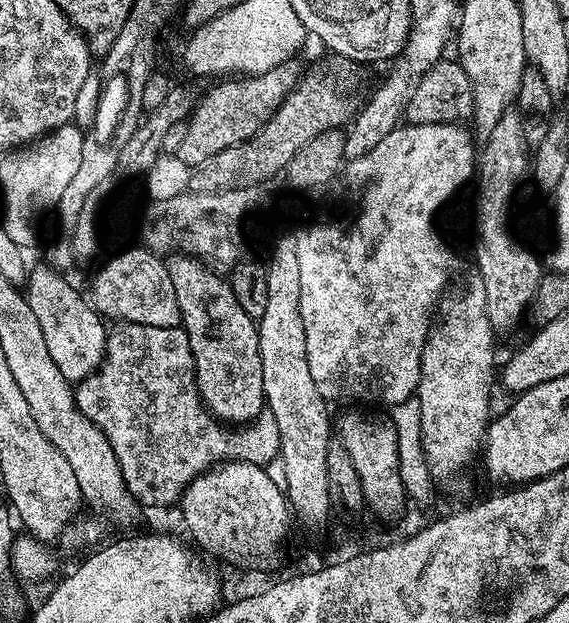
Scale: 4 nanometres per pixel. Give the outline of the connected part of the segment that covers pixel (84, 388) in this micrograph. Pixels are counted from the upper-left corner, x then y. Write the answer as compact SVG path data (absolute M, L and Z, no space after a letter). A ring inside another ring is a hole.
M117 323L107 333L100 367L75 389L75 396L76 407L86 419L92 420L101 431L107 433L128 492L145 509L175 505L194 478L221 462L245 460L268 466L280 454L278 422L274 422L272 412L265 410L247 426L236 427L225 426L209 415L196 390L196 367L188 334L180 326L167 328ZM112 420L117 420L116 428L112 428Z

